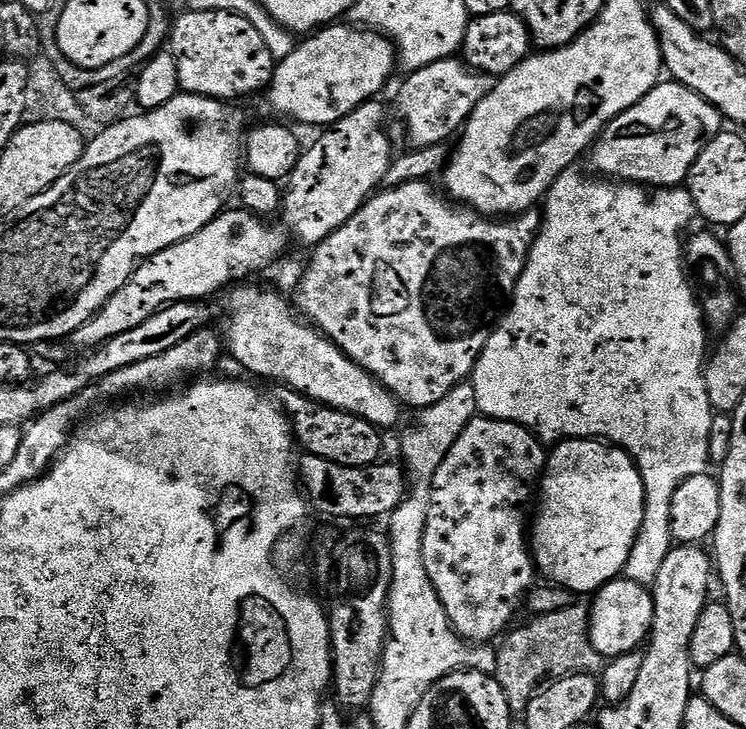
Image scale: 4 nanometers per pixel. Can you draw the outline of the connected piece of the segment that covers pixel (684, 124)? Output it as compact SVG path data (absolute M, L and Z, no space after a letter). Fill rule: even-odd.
M661 82L651 88L637 104L630 106L630 110L609 122L591 149L590 157L596 163L595 171L601 177L654 188L674 188L687 181L688 171L694 166L698 154L721 130L722 117L715 104L686 86L675 82Z

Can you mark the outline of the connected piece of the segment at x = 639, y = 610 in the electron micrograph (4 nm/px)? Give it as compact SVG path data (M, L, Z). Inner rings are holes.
M625 576L617 577L605 584L593 597L594 604L589 609L588 633L591 645L603 659L616 659L626 653L637 651L649 637L652 629L654 606L651 591L647 585L636 583Z

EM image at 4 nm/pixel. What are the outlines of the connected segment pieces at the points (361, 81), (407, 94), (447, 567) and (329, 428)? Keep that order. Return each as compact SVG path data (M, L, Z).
M333 22L309 35L293 47L285 60L279 61L272 74L272 83L266 89L268 104L280 116L289 116L300 124L337 124L346 114L358 109L370 100L375 100L388 84L392 71L398 68L398 49L380 30L365 30L351 23Z
M449 58L430 62L430 66L409 72L396 96L396 112L404 123L412 148L425 148L451 141L467 124L470 114L490 94L494 80L484 72L477 72L463 59Z
M477 415L475 420L468 423L466 430L458 434L458 442L450 446L450 454L442 458L438 474L430 481L432 501L424 531L422 556L430 582L434 590L438 590L438 598L453 628L469 642L484 646L492 639L495 641L513 623L511 620L515 618L524 595L538 580L526 525L530 520L528 503L531 500L533 503L537 495L547 463L545 445L530 429L514 422Z
M292 390L287 395L282 400L282 407L290 417L295 439L304 443L305 453L333 460L342 466L370 466L381 459L380 451L384 448L380 441L381 429L375 428L361 416L338 408L328 408L299 392Z

